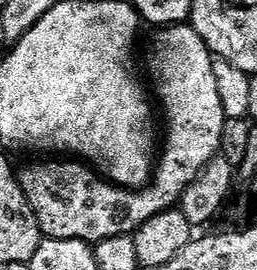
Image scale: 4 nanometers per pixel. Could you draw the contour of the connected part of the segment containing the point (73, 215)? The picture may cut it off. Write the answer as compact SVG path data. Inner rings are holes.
M191 23L164 26L157 32L160 33L152 40L152 80L156 83L155 99L158 104L160 99L164 107L164 124L162 120L162 147L151 180L139 190L122 188L76 158L44 158L41 164L26 165L18 172L20 188L26 194L41 233L47 239L82 240L94 246L106 238L130 236L150 222L154 214L162 214L168 208L177 207L186 186L190 186L190 182L194 182L194 178L198 178L204 167L218 155L226 117L222 110L222 97L218 94L218 78L214 78L216 60L212 51L202 42Z

